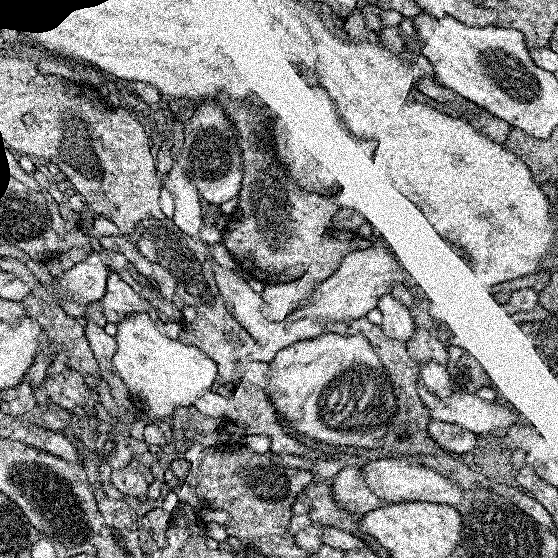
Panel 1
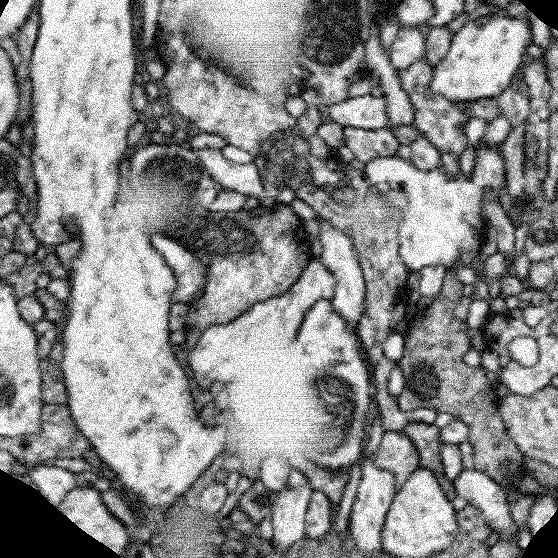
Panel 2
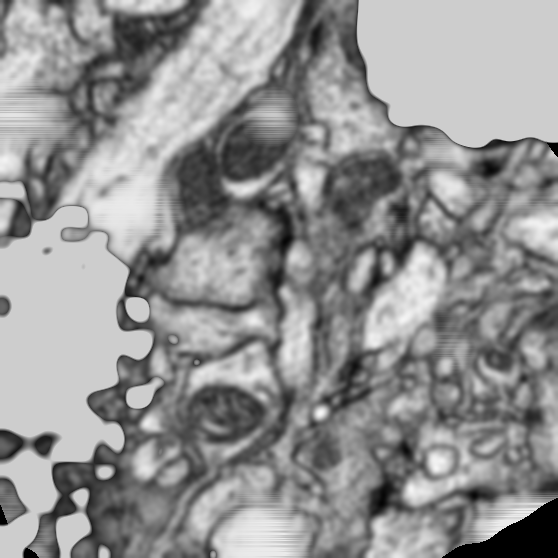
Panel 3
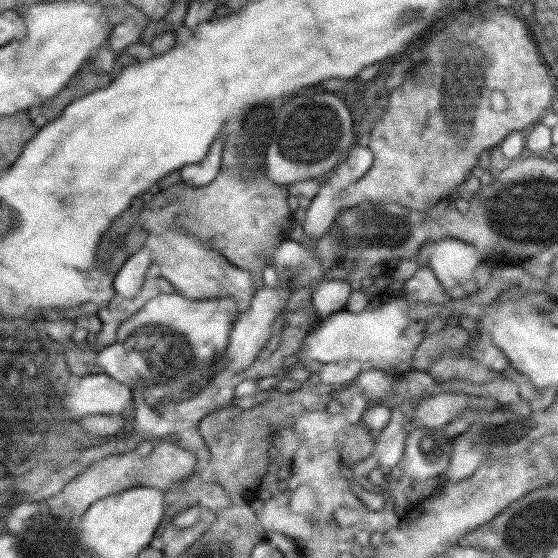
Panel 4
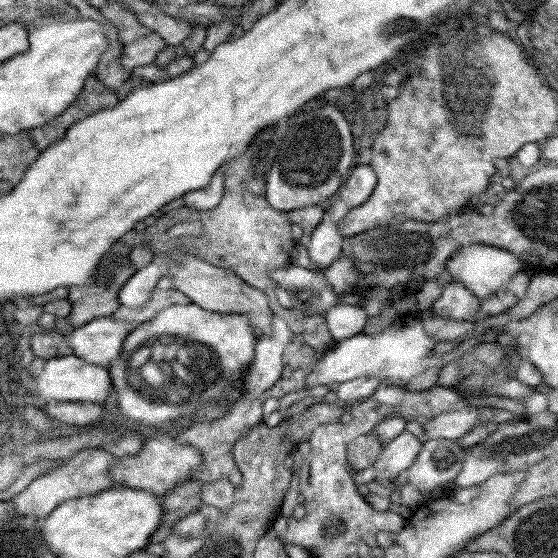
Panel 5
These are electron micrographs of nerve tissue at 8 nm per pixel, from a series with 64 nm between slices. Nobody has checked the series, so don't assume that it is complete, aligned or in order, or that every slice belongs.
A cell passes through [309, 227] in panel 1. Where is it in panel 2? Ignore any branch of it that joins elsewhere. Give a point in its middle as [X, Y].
[256, 252]

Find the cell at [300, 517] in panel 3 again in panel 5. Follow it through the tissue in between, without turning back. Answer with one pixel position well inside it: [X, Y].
[193, 526]

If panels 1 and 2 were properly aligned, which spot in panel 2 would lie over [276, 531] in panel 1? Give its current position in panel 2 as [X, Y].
[463, 405]

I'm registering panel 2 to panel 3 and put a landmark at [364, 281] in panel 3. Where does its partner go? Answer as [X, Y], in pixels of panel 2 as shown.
[381, 220]

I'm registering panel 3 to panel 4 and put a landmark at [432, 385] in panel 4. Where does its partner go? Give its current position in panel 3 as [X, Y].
[470, 312]

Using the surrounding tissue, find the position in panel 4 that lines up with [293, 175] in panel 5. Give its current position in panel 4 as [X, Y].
[293, 151]

